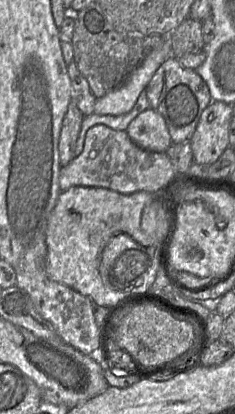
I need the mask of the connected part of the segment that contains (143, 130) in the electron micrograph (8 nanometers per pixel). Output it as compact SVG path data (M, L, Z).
M150 108L130 122L126 133L137 146L150 152L166 153L172 145L164 118Z

